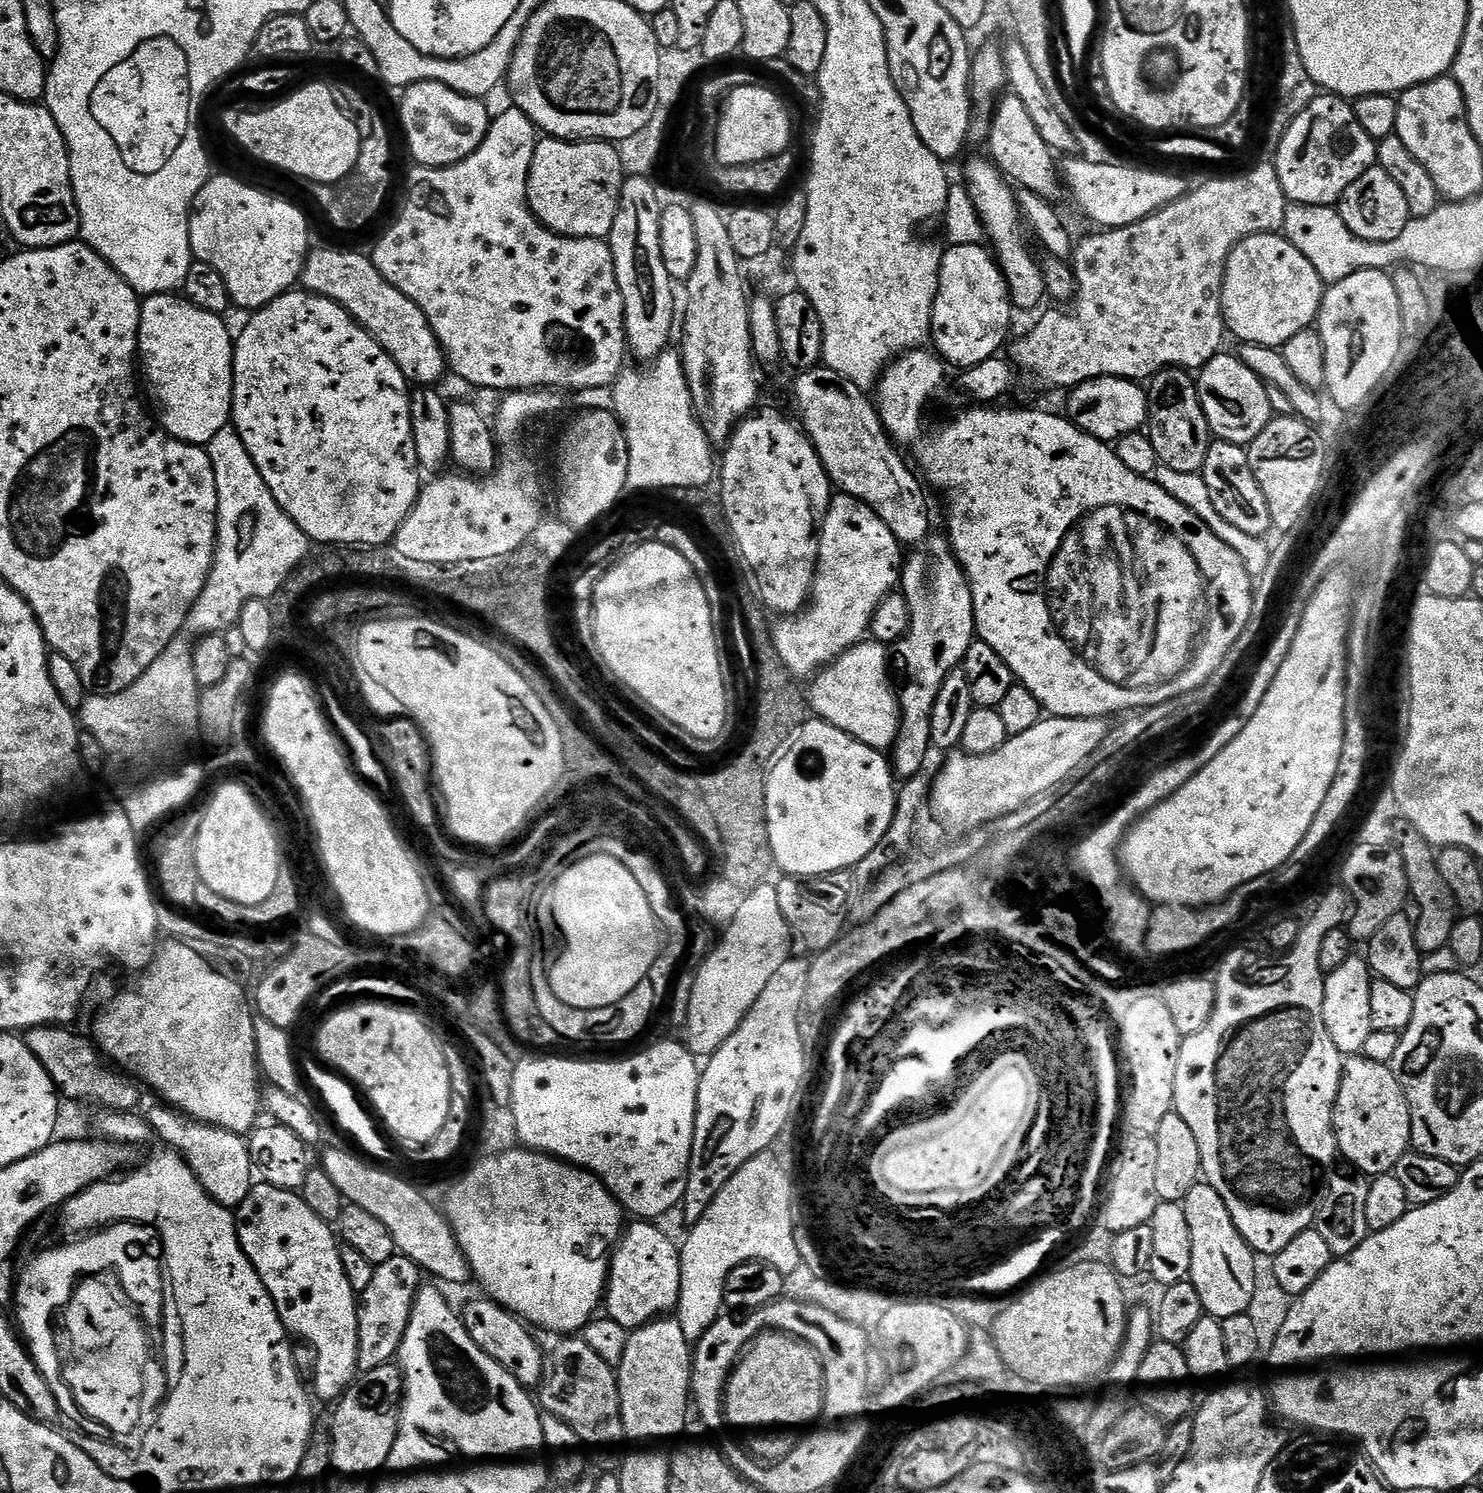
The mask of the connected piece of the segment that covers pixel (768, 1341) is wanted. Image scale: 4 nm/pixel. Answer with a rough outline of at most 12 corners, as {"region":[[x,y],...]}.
{"region":[[765,1330],[724,1391],[753,1456],[817,1423],[823,1366],[791,1332]]}

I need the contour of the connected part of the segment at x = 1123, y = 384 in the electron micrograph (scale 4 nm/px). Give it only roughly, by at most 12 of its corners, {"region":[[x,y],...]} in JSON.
{"region":[[1103,376],[1076,385],[1067,419],[1105,442],[1148,423],[1135,380]]}

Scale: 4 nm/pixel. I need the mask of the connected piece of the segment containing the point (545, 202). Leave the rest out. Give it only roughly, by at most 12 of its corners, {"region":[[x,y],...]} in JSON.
{"region":[[540,138],[528,205],[602,240],[625,179],[611,143]]}

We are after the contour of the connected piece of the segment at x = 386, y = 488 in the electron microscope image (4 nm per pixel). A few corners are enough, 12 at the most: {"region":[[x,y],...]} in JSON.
{"region":[[341,304],[235,337],[232,419],[320,546],[395,537],[410,381]]}

